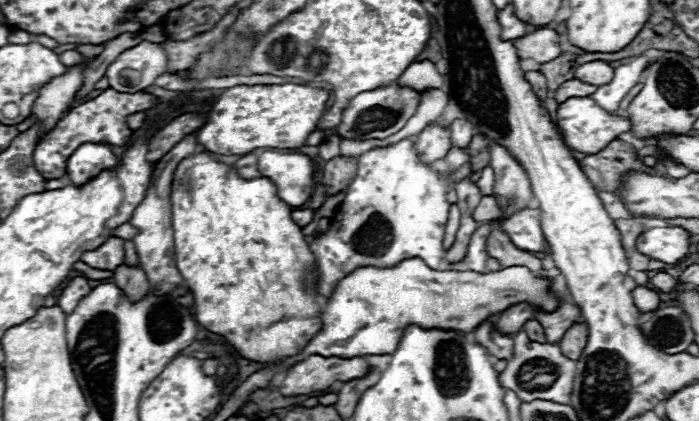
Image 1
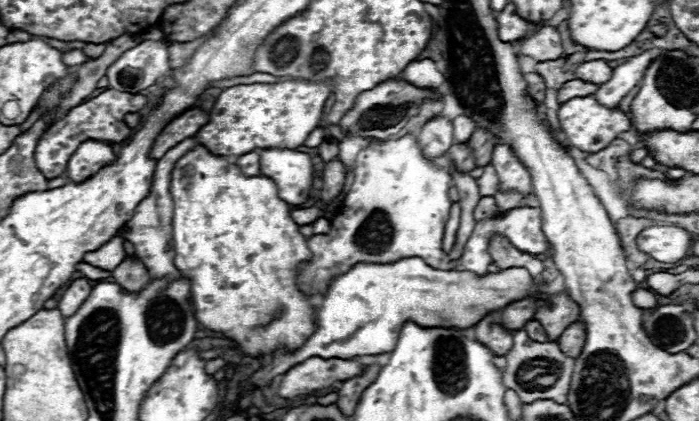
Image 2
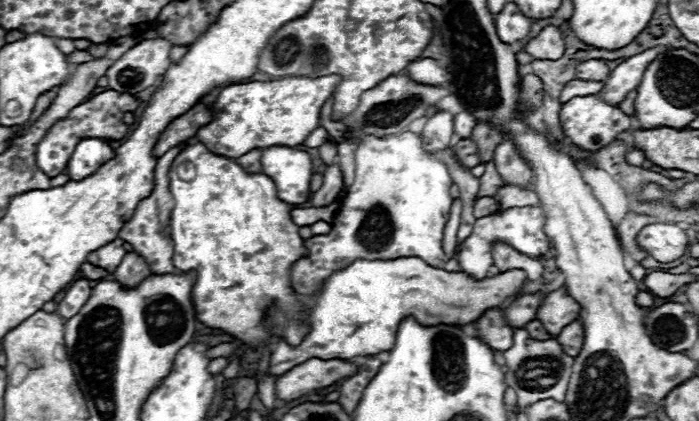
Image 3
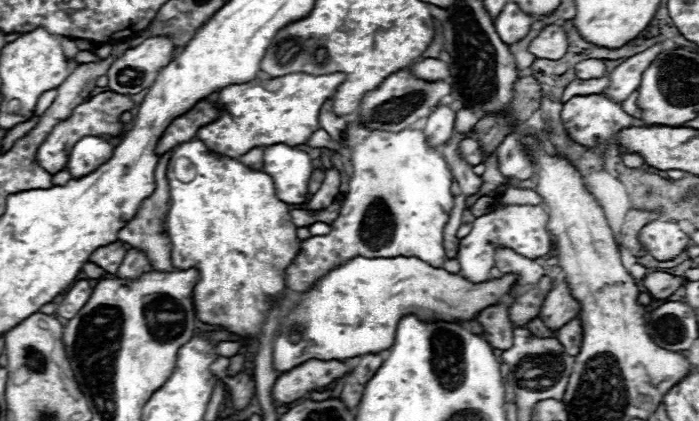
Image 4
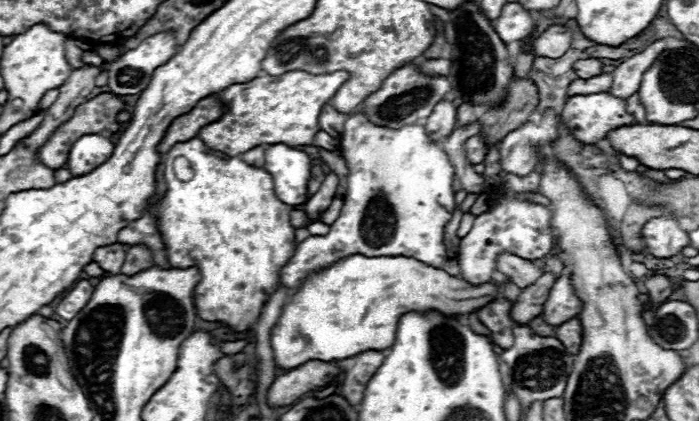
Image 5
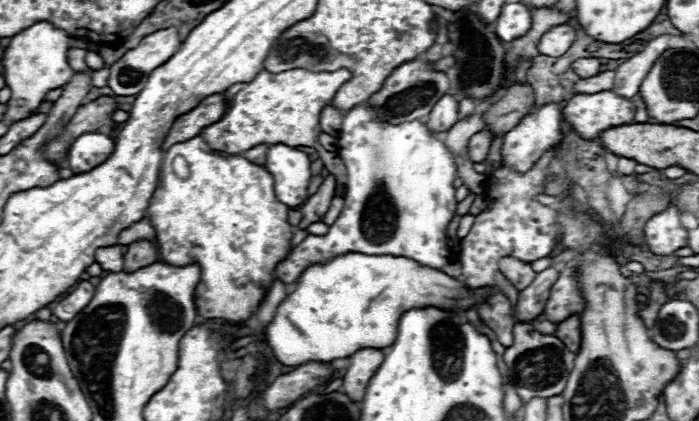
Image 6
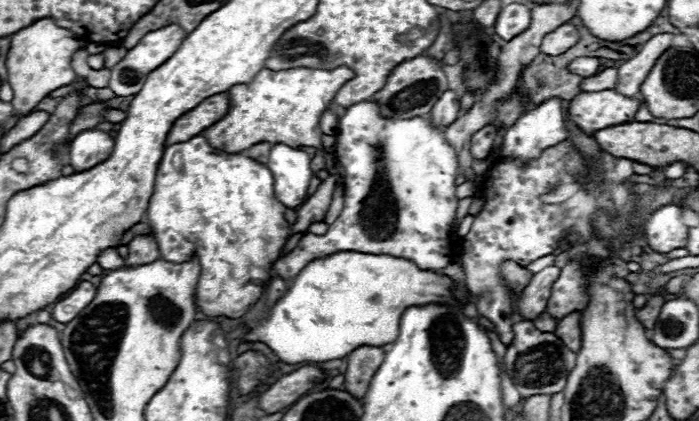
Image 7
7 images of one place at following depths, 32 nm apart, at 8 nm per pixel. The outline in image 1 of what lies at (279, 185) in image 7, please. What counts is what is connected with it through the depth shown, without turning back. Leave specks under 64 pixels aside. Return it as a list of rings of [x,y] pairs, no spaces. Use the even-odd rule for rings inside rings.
[[[262,152],[258,156],[258,172],[276,184],[278,196],[288,206],[302,206],[312,196],[312,162],[304,154]]]

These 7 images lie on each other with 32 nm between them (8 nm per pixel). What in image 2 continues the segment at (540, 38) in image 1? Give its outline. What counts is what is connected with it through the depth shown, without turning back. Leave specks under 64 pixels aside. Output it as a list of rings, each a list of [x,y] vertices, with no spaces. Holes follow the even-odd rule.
[[[544,26],[536,34],[526,36],[526,38],[520,40],[518,54],[530,56],[536,62],[540,62],[540,60],[556,60],[556,58],[562,56],[560,34],[554,28]]]

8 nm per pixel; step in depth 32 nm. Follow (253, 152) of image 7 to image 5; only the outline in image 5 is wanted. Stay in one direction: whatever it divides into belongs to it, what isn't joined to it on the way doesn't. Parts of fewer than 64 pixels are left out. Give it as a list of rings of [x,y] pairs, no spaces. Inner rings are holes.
[[[256,146],[256,148],[248,150],[248,152],[244,152],[240,158],[242,158],[244,162],[252,164],[252,166],[262,168],[262,166],[264,166],[264,152],[266,152],[266,146]]]

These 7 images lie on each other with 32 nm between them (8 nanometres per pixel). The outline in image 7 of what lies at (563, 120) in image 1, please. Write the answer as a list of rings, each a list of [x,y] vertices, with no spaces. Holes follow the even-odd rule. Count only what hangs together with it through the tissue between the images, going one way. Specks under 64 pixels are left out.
[[[614,90],[580,92],[568,104],[568,118],[584,134],[592,136],[600,128],[632,122],[638,106],[640,102],[636,98],[622,96]]]

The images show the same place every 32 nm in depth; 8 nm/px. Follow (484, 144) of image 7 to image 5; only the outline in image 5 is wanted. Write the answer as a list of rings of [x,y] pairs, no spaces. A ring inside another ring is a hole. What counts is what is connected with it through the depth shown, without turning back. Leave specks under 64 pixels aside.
[[[480,136],[468,138],[466,144],[464,144],[464,152],[466,152],[470,164],[480,164],[486,158],[486,146],[484,146]]]

